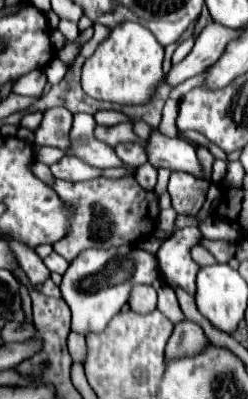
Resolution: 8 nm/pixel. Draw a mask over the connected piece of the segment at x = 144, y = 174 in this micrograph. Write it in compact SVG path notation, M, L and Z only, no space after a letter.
M145 163L135 171L135 179L143 189L153 189L157 183L157 169L153 165Z

